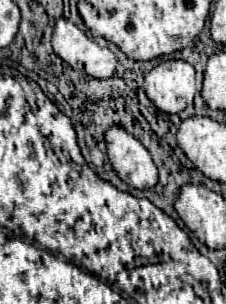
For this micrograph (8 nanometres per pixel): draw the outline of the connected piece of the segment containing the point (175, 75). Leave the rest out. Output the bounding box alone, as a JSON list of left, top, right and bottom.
[144,59,194,113]

